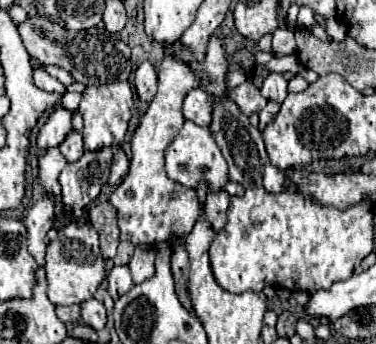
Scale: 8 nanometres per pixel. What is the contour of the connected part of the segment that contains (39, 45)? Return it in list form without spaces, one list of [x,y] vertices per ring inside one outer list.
[[[30,16],[24,24],[18,26],[18,32],[32,58],[68,70],[76,78],[76,82],[82,82],[84,86],[102,86],[116,80],[128,80],[130,76],[130,46],[118,40],[116,34],[106,32],[104,28],[70,32],[62,30],[62,26],[58,26],[56,22],[46,22],[44,18]]]

